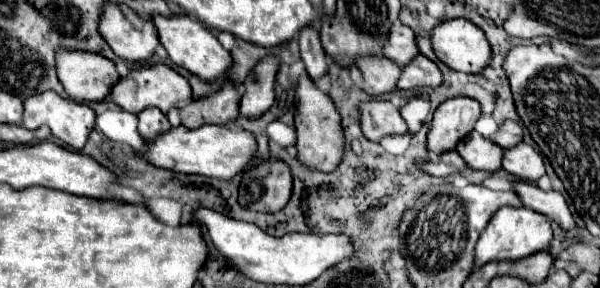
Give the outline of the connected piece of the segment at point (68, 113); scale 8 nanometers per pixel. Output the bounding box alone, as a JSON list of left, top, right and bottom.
[22,91,94,151]

